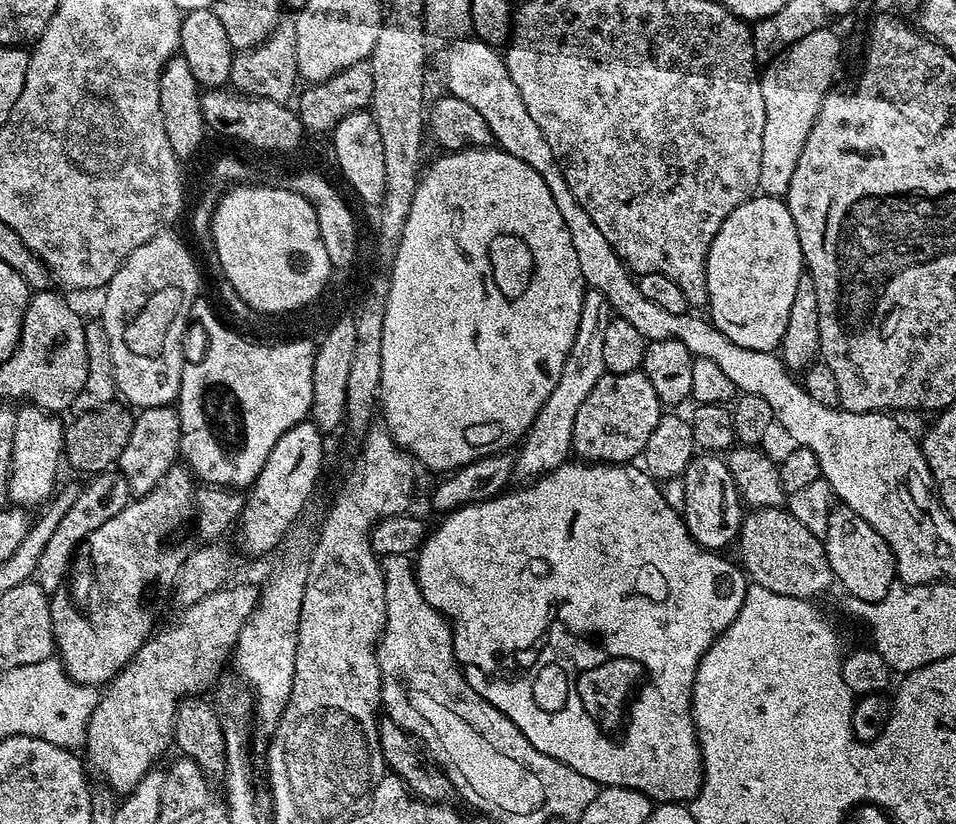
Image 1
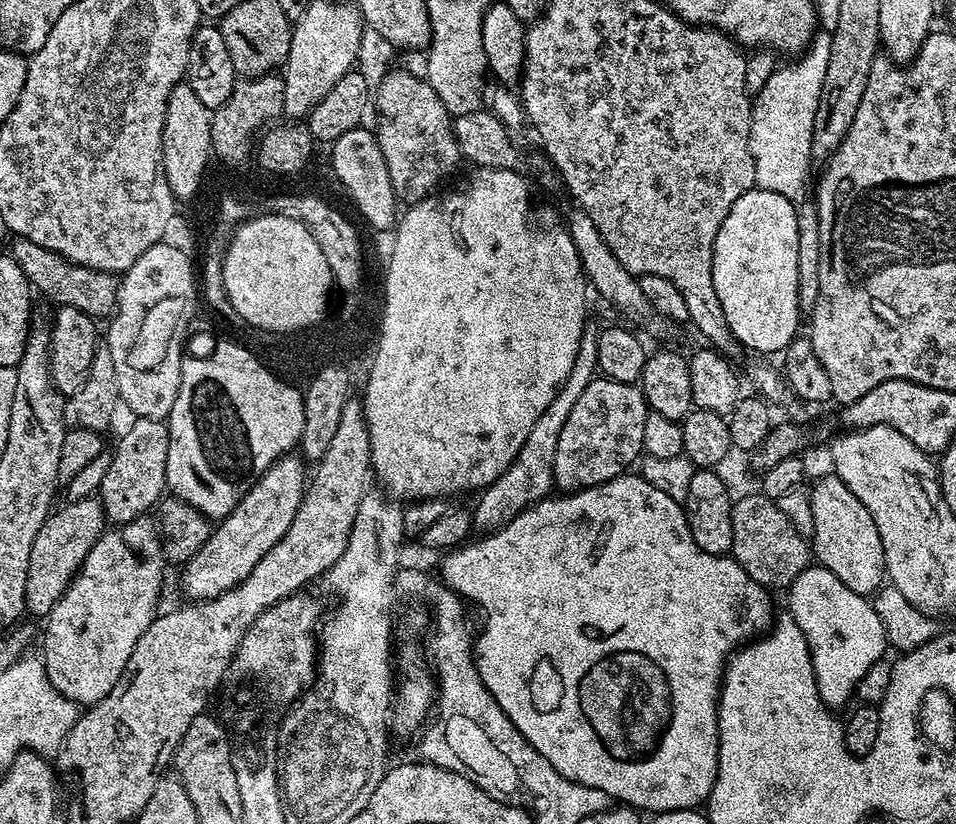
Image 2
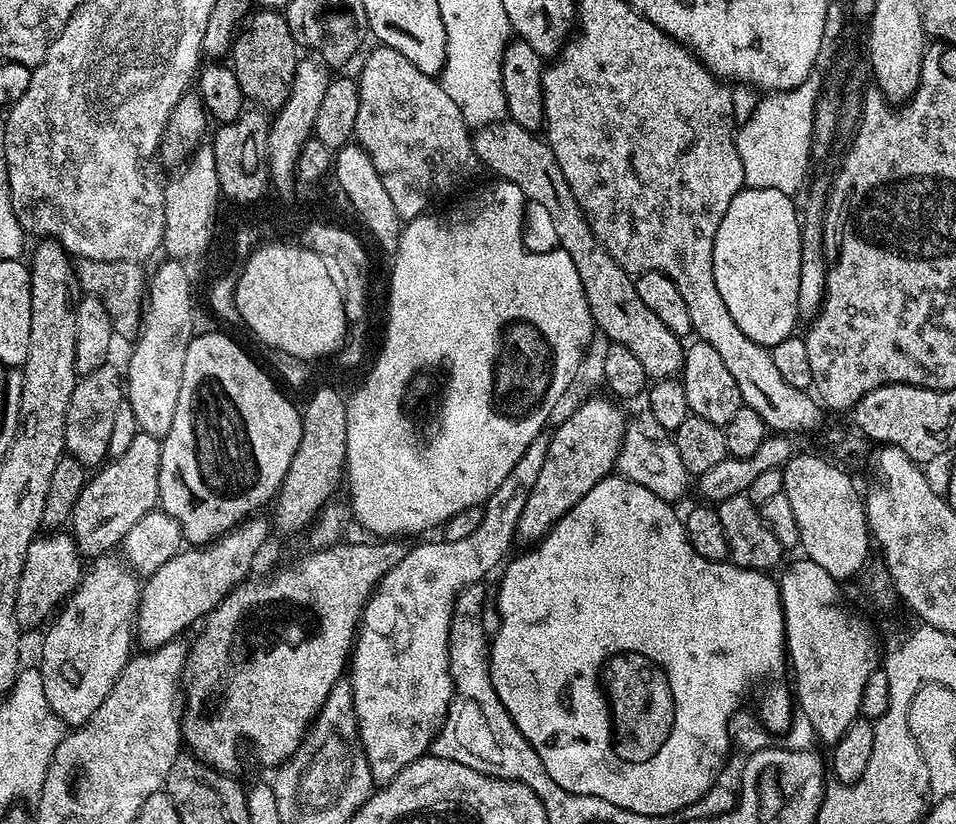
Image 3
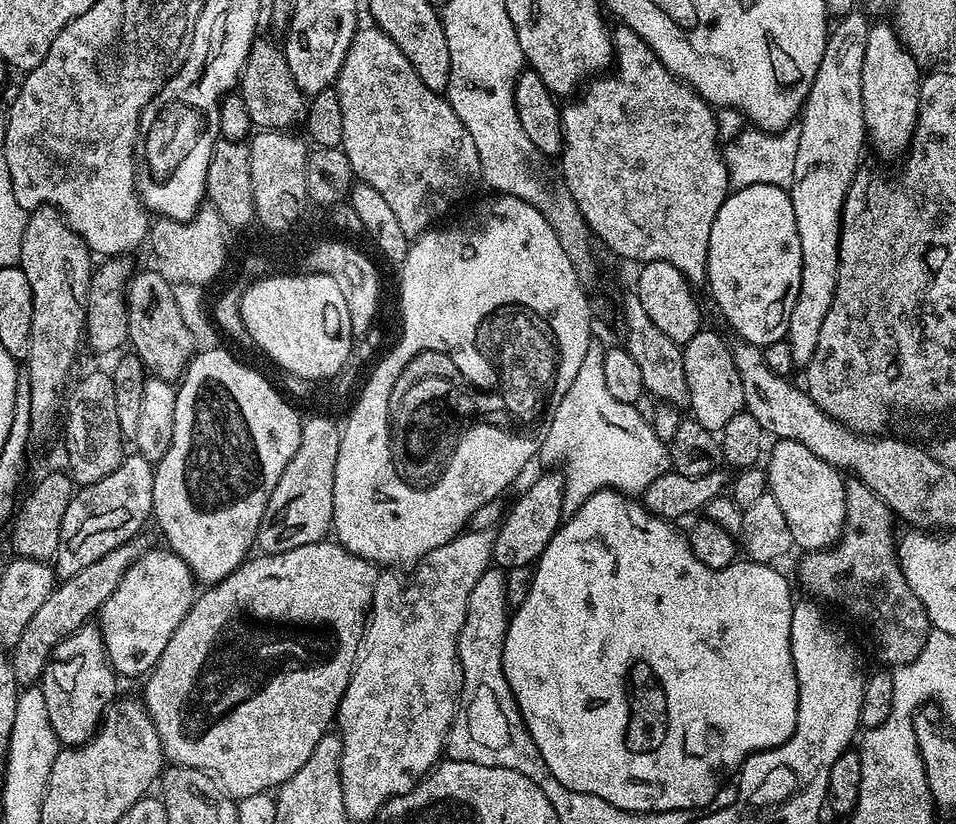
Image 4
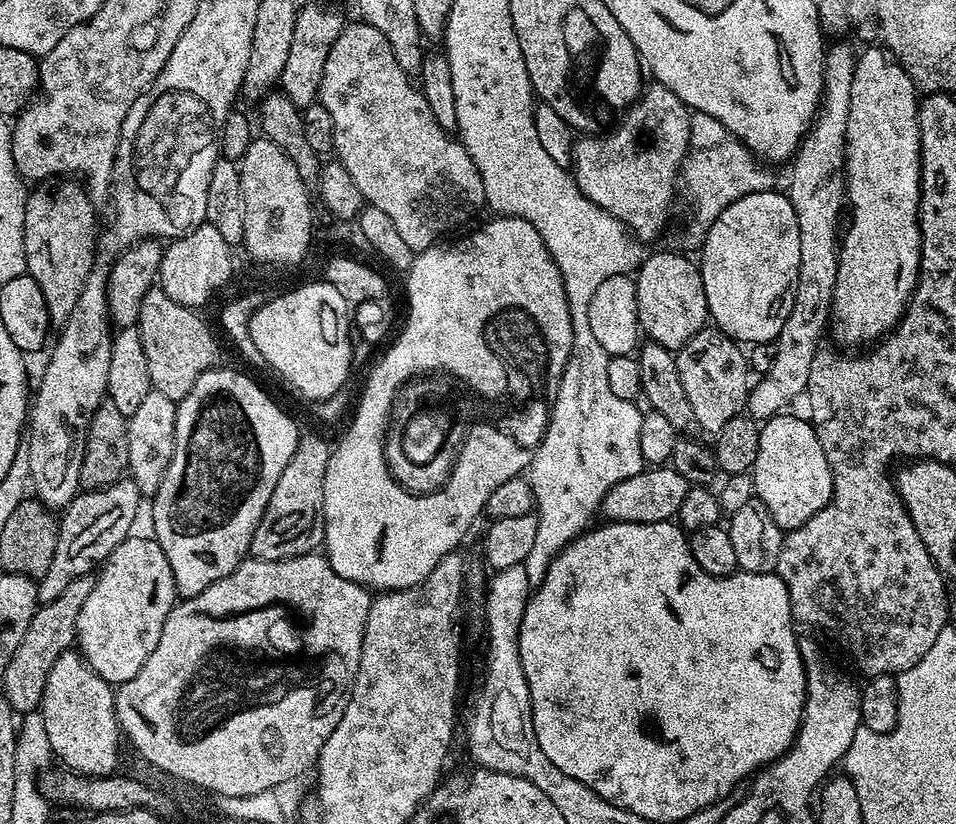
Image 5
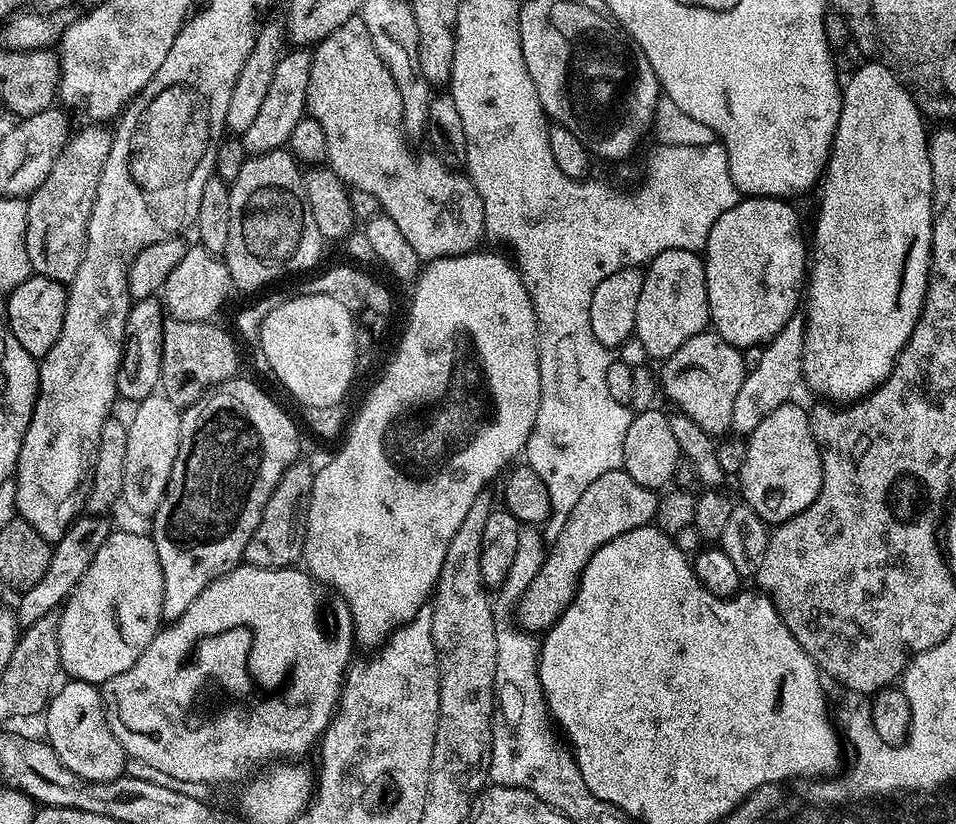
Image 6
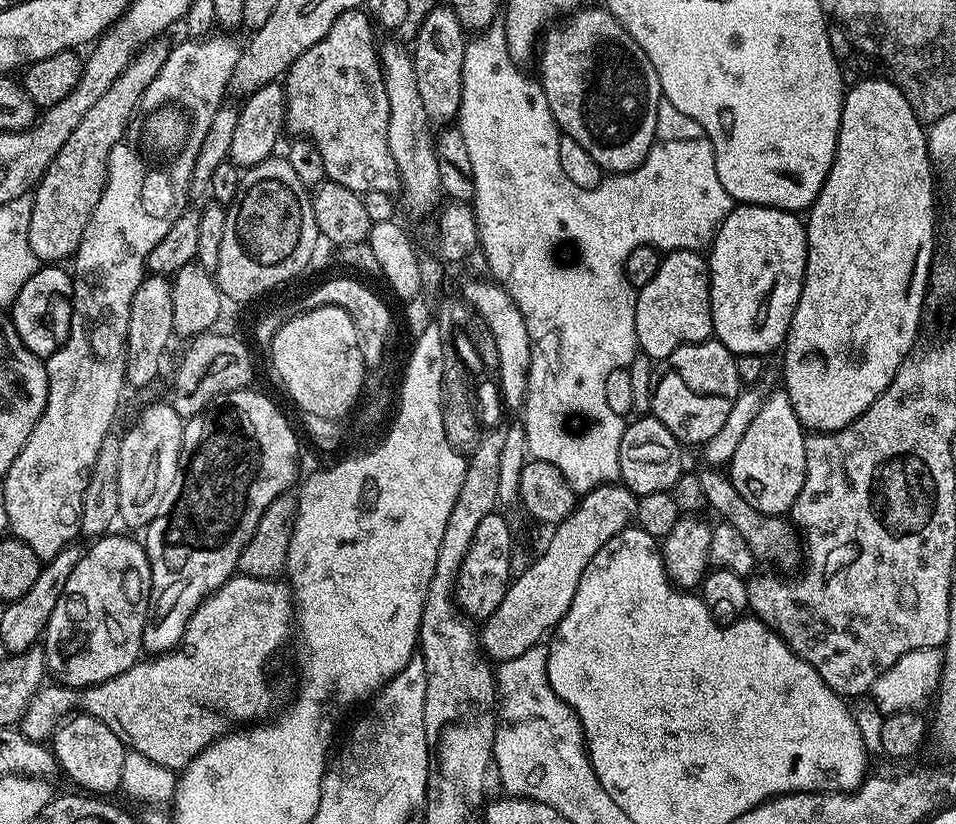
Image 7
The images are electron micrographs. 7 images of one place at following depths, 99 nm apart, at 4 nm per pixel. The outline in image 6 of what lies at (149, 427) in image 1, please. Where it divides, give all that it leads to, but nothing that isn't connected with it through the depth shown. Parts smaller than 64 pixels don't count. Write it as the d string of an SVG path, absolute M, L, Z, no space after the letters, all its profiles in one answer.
M84 514L75 520L66 530L62 539L55 541L50 566L46 566L46 574L42 574L42 579L34 582L34 586L23 589L19 593L20 605L15 605L14 611L17 621L21 625L27 626L38 622L38 618L46 618L46 614L56 612L68 599L74 586L86 574L86 566L94 562L94 554L98 554L98 546L106 542L106 538L114 531L113 525L108 525L103 515Z

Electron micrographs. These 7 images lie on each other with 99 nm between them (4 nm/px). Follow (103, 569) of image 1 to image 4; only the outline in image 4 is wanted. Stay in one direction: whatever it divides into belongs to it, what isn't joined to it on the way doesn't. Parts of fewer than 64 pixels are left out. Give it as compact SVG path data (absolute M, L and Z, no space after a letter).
M99 627L79 628L58 642L44 668L42 687L46 698L46 714L50 714L50 726L54 726L54 734L61 745L85 744L96 733L108 705L117 699L116 680L118 676L112 671Z

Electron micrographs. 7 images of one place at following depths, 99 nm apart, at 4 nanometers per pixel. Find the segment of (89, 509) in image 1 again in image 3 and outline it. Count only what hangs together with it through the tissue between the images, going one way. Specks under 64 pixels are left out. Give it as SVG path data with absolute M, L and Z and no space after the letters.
M56 530L51 534L40 534L30 542L30 550L26 550L22 566L22 578L18 578L16 591L16 620L21 629L36 628L40 623L43 625L75 592L82 575L80 560L82 561L82 553L67 531Z

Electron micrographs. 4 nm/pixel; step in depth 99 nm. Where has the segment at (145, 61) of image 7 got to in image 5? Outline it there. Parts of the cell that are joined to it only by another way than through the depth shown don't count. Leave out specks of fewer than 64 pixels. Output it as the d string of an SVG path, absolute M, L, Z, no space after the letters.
M60 178L53 184L56 184L53 188L47 188L47 183L37 183L28 193L24 245L27 275L32 276L38 286L42 286L49 321L62 326L70 318L74 306L78 306L78 294L82 294L82 286L86 286L86 278L90 278L98 260L97 205L79 179Z

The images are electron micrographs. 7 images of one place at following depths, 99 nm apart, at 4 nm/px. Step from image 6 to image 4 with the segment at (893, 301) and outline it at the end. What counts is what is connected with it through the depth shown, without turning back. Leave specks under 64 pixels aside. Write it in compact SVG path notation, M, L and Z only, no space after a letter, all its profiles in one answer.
M873 23L866 38L866 59L862 62L862 110L867 139L888 158L907 153L916 129L920 109L921 65L898 38L891 23Z

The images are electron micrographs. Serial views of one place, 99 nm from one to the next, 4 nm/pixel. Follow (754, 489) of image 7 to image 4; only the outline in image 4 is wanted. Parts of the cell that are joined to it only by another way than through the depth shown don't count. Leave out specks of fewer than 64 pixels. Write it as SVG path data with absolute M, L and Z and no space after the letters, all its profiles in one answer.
M776 440L773 445L766 456L768 491L778 501L778 507L786 517L786 526L790 526L793 545L804 552L831 548L844 532L845 477L839 468L835 468L830 462L822 462L818 454L806 450L802 442Z

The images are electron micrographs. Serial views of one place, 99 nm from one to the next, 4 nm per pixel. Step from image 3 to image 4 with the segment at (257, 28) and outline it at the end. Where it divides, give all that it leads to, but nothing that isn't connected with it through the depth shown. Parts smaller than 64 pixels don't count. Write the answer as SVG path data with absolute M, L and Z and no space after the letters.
M258 38L250 46L250 54L246 58L244 68L240 72L238 94L246 102L246 110L250 110L253 125L260 130L292 130L296 123L306 116L306 97L300 91L298 82L294 82L294 74L290 74L290 66L286 66L283 47L272 40Z

